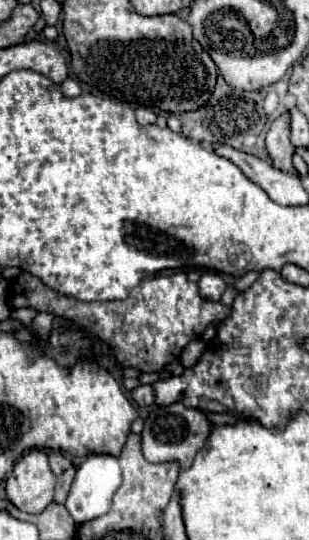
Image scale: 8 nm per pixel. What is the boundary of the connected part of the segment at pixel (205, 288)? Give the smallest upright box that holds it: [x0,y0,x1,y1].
[200,272,226,300]

